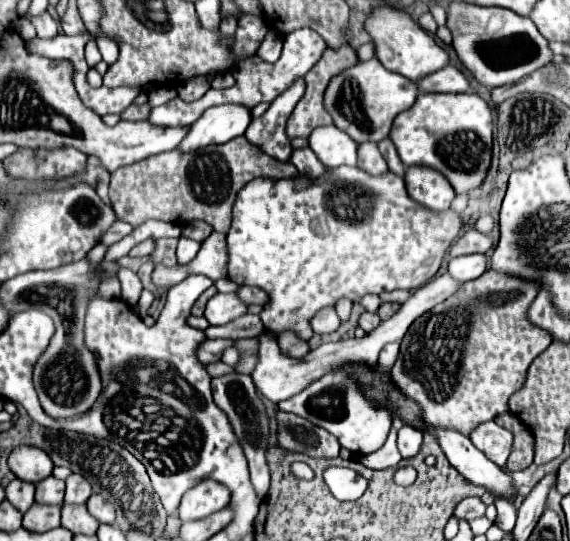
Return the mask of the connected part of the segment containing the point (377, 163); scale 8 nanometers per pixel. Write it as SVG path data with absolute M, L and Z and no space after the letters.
M372 142L360 144L360 148L358 148L358 166L364 172L370 172L372 176L382 176L382 172L388 172L386 160L378 152L378 146L374 146Z

